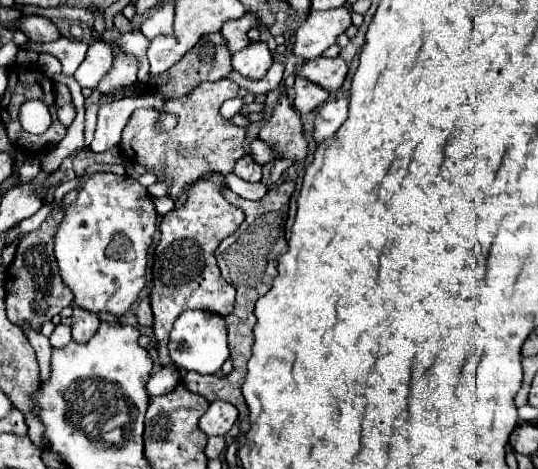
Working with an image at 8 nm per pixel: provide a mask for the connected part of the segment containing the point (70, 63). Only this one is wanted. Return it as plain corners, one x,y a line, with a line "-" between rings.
59,38
59,40
50,43
37,43
29,40
19,48
53,54
55,58
61,60
63,74
72,76
85,58
87,42
85,40
69,40
69,38

